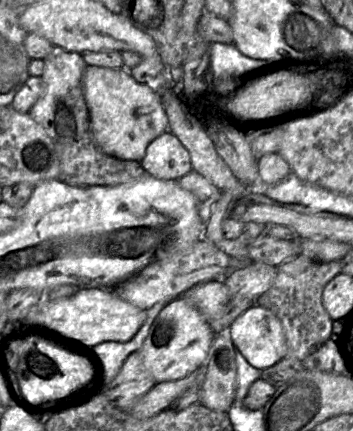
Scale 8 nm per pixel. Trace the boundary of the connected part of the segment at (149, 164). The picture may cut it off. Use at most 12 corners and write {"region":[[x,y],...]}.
{"region":[[169,130],[147,146],[146,174],[177,180],[192,171],[189,152]]}

